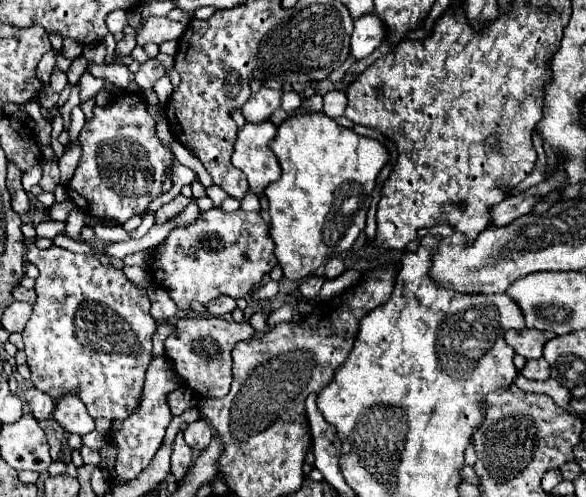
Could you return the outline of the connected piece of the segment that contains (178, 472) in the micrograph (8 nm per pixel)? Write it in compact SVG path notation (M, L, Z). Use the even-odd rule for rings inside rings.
M179 431L177 437L175 437L175 443L173 443L173 453L171 453L171 475L181 481L191 465L193 457L191 457L191 449L189 445L185 443L183 439L183 433Z

